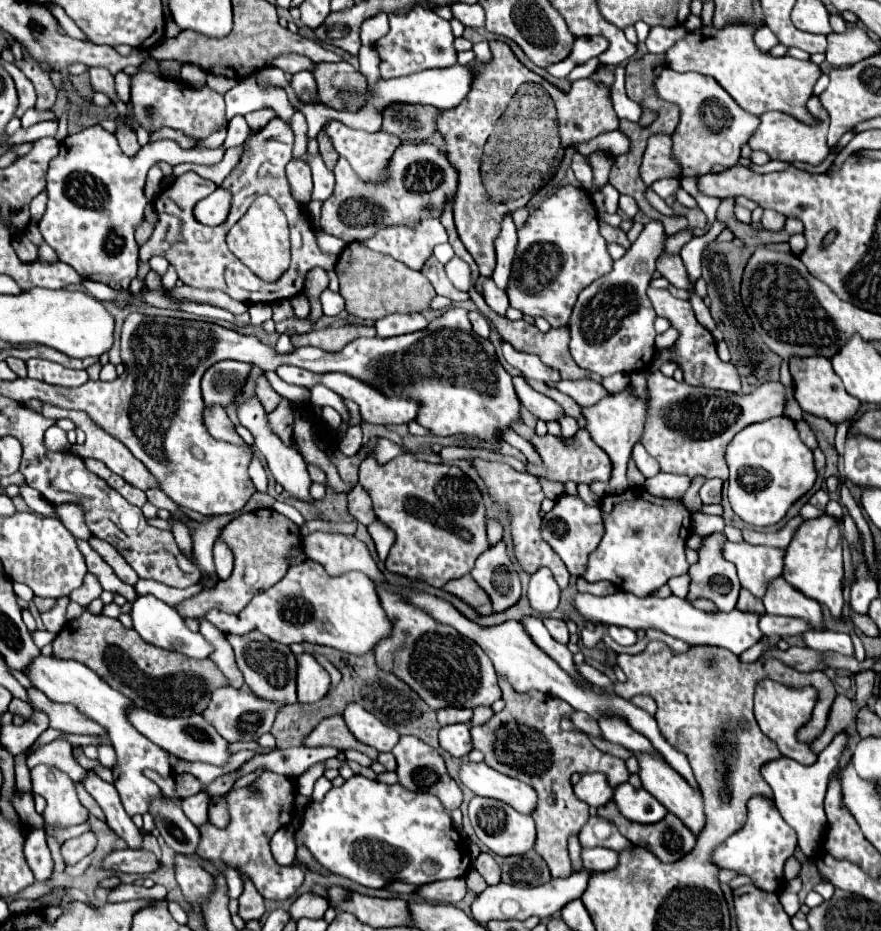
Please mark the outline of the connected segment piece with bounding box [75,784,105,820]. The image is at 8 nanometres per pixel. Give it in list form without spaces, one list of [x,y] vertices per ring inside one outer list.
[[[75,784],[75,788],[77,788],[77,794],[79,794],[79,802],[93,814],[93,816],[97,816],[97,818],[101,818],[101,820],[105,820],[105,816],[103,816],[103,810],[99,808],[99,804],[91,798],[91,794],[81,786],[81,784]]]

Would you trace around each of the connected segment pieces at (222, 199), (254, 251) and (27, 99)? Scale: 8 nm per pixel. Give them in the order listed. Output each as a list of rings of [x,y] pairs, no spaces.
[[[217,188],[213,194],[197,202],[195,218],[203,224],[221,224],[231,210],[231,192],[225,188]]]
[[[259,196],[245,216],[229,230],[227,234],[229,250],[255,274],[265,280],[275,280],[290,264],[289,226],[285,214],[279,210],[277,202],[271,196]]]
[[[3,60],[3,66],[15,80],[15,86],[17,86],[17,92],[19,92],[19,108],[17,108],[15,116],[21,118],[29,108],[35,106],[35,88],[31,86],[31,80],[27,80],[25,74],[15,64],[9,64],[9,62]]]

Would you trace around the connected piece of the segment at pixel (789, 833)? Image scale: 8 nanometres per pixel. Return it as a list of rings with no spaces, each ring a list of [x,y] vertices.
[[[753,796],[747,802],[747,824],[729,836],[713,854],[713,862],[719,868],[737,870],[739,874],[747,874],[757,888],[765,892],[775,892],[783,884],[783,864],[789,856],[793,856],[797,848],[797,834],[787,822],[781,818],[773,800],[765,796]]]

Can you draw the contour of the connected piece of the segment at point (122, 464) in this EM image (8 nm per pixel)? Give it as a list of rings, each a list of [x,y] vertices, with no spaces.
[[[43,404],[43,412],[41,412],[41,414],[47,416],[47,418],[69,418],[69,420],[73,420],[73,424],[75,424],[77,428],[81,428],[81,430],[85,432],[85,436],[87,436],[85,444],[81,444],[81,446],[71,446],[71,452],[73,452],[73,454],[79,454],[81,458],[95,458],[95,460],[105,462],[107,468],[111,468],[111,470],[113,470],[115,474],[119,474],[125,482],[129,482],[131,486],[135,486],[135,488],[139,488],[139,490],[143,490],[143,492],[147,492],[147,490],[151,490],[151,488],[161,488],[159,482],[151,476],[151,472],[143,466],[143,462],[137,460],[137,458],[129,452],[129,448],[127,448],[125,444],[121,444],[117,438],[113,438],[113,436],[109,436],[107,432],[99,430],[85,412],[81,412],[81,410],[63,410],[63,408],[57,408],[57,406],[51,406],[51,404]]]

